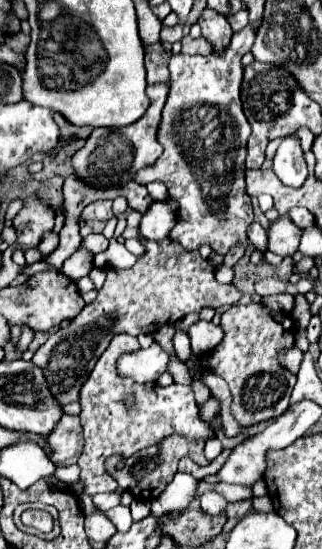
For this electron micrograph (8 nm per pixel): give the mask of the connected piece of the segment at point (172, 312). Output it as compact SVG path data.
M171 238L161 242L143 240L143 244L147 248L145 256L129 270L107 270L107 280L97 292L97 300L87 304L69 326L51 334L35 352L33 362L43 368L49 388L61 406L79 400L83 382L115 334L151 334L159 326L173 324L189 312L199 312L203 306L219 308L221 302L225 306L239 302L239 290L233 284L219 284L215 280L215 268L197 250L183 250Z

